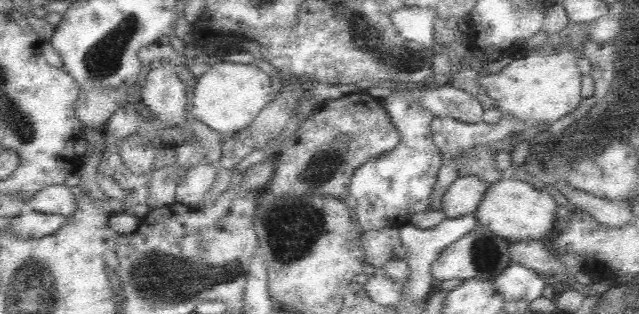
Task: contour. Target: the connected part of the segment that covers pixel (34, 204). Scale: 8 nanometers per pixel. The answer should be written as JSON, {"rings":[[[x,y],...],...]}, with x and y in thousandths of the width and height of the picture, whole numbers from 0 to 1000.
{"rings":[[[102,586],[74,592],[41,643],[45,672],[92,682],[108,697],[121,672],[122,646],[111,599]]]}

